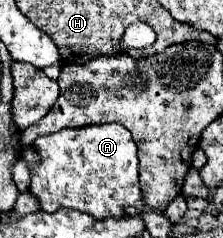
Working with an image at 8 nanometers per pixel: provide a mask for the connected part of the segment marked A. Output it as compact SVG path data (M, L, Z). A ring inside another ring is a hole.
M99 124L83 126L83 128L63 128L59 132L37 138L31 148L39 156L39 164L31 170L31 186L29 192L41 202L41 210L55 212L59 208L75 208L93 218L121 218L127 206L143 208L139 178L137 178L137 146L131 134L119 124Z

